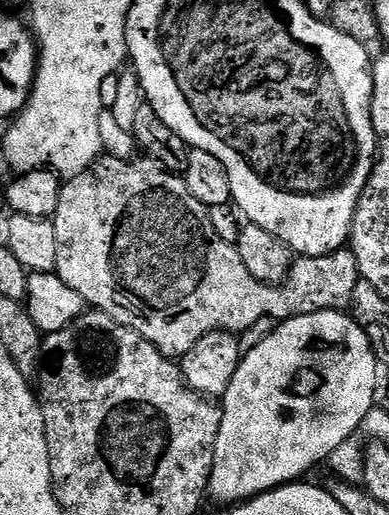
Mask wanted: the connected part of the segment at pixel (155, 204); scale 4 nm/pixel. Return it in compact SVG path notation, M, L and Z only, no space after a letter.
M95 164L86 173L78 174L75 178L69 179L58 191L58 207L54 215L52 215L52 221L56 228L56 244L58 245L56 273L60 280L64 280L64 284L68 284L68 288L72 288L72 292L76 292L84 299L87 307L93 308L95 311L102 311L114 318L120 325L137 334L143 343L153 345L167 359L181 359L205 334L218 331L243 332L251 328L252 324L256 323L256 320L261 320L265 317L285 320L311 314L312 312L324 312L325 310L345 311L353 303L355 294L359 293L360 275L358 273L358 265L356 264L356 256L353 250L349 248L343 248L337 250L335 254L325 254L319 258L299 257L291 265L290 271L286 274L286 279L280 284L257 282L248 272L248 268L244 268L243 263L241 266L234 266L230 260L222 259L220 252L210 250L208 239L206 240L206 234L208 236L207 227L204 225L202 218L200 220L194 215L195 207L189 201L186 201L187 203L182 202L180 195L173 194L172 191L165 190L162 186L153 186L150 182L142 182L141 176L126 170L130 168L127 168L125 165L102 165Z

